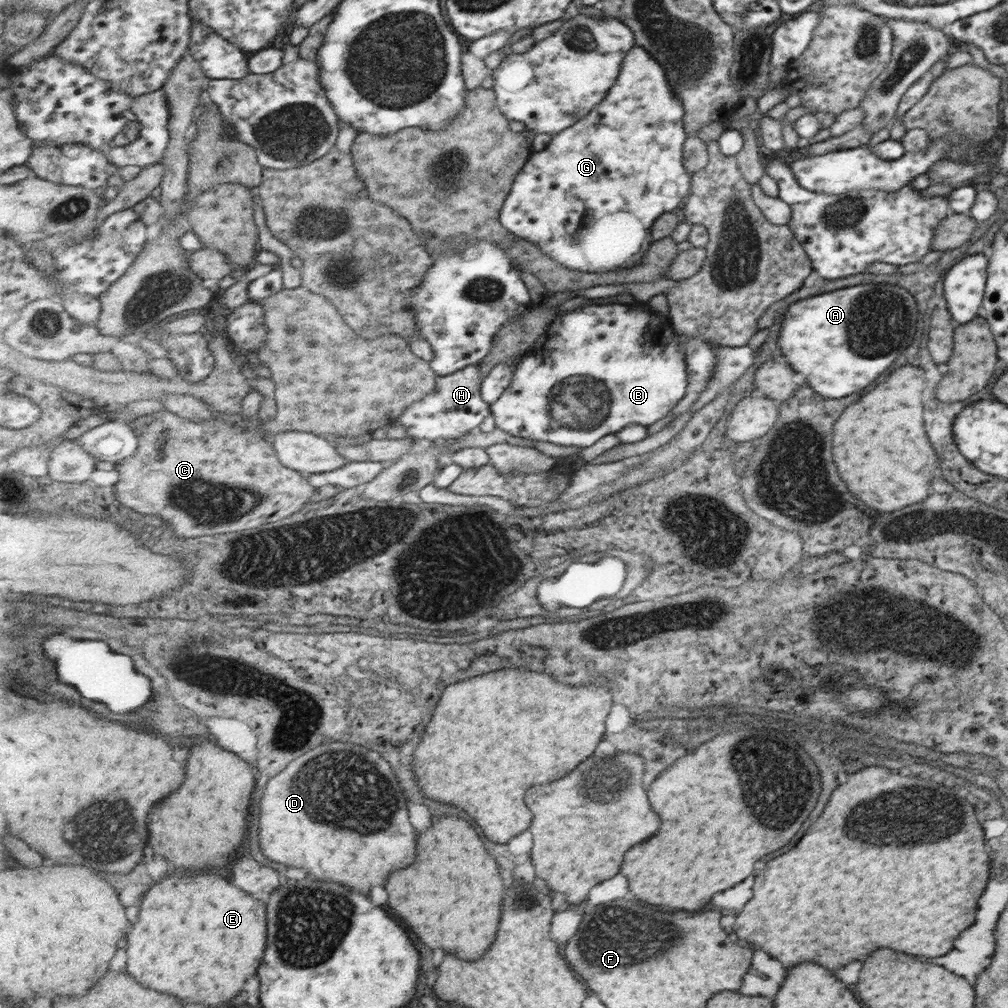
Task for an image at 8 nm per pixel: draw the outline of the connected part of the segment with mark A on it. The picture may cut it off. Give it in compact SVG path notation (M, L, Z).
M867 283L792 302L782 312L776 339L780 360L803 374L805 384L823 398L853 394L871 384L909 346L917 318L914 299L913 290L897 284Z

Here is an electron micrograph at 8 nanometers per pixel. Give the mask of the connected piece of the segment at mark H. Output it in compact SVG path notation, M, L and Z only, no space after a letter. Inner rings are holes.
M471 365L447 376L438 376L438 389L421 401L407 407L400 418L406 432L416 440L460 439L464 434L477 429L481 422L492 414L492 405L482 397L481 366Z

